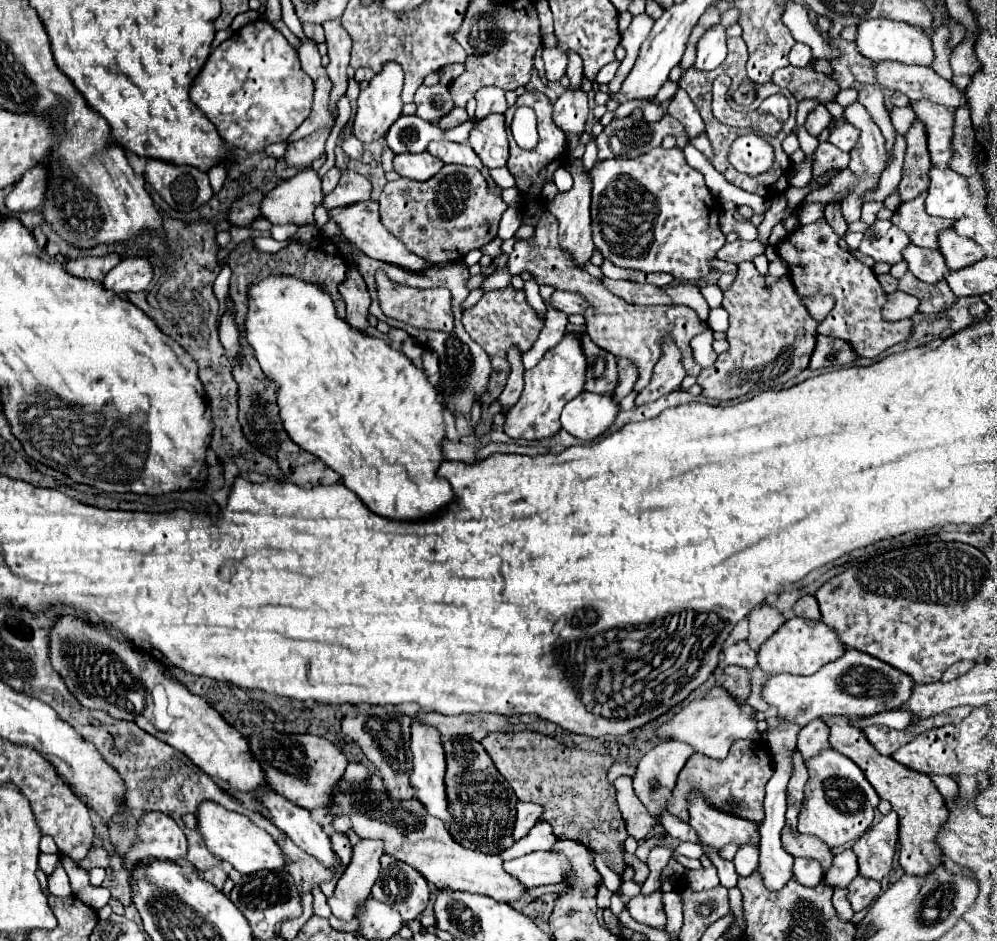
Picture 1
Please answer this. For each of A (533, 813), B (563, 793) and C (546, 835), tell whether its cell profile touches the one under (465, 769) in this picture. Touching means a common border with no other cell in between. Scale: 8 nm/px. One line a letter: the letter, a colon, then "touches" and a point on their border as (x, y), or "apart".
A: touches (514, 822)
B: touches (499, 771)
C: touches (506, 848)

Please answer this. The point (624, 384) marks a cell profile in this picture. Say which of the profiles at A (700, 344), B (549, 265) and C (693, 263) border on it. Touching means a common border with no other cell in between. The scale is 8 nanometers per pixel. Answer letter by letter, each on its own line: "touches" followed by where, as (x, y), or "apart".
A: apart
B: touches (634, 365)
C: apart

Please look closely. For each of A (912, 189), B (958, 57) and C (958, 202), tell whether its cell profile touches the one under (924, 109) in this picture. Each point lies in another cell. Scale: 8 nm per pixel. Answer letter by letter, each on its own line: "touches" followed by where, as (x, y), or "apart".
A: touches (926, 139)
B: apart
C: touches (939, 166)

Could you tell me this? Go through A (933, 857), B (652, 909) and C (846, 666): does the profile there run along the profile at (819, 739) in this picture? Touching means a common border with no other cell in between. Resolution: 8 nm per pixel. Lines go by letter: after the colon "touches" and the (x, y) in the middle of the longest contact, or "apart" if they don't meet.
A: touches (829, 731)
B: apart
C: touches (811, 721)

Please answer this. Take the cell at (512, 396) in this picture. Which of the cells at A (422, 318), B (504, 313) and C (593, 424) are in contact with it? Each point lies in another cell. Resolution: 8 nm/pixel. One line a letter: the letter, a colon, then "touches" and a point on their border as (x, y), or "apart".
A: apart
B: touches (509, 366)
C: apart

